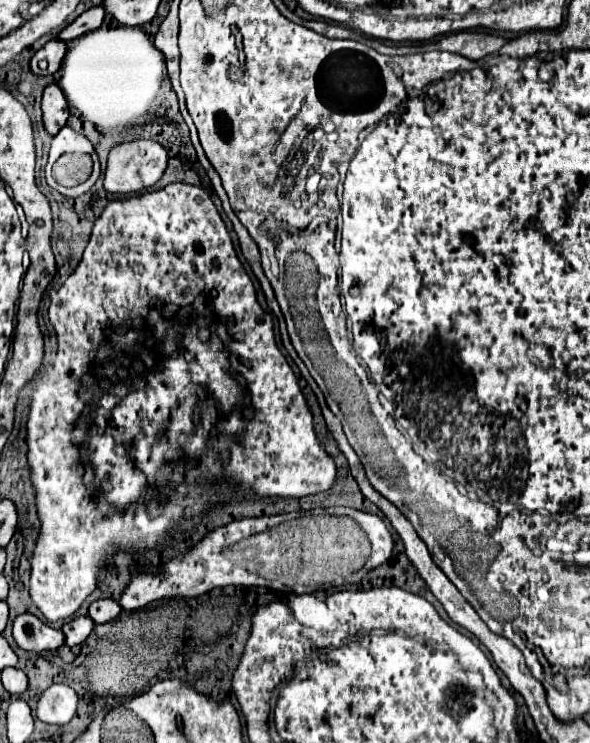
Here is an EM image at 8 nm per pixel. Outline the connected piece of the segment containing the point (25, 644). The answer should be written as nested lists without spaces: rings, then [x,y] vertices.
[[[20,614],[14,620],[14,640],[22,650],[56,650],[64,644],[62,630],[54,630],[32,614]]]

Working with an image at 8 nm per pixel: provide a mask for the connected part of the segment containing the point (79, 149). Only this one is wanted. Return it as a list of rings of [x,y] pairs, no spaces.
[[[64,126],[52,138],[48,166],[52,166],[56,162],[56,158],[60,158],[62,154],[94,154],[94,148],[86,136],[74,132],[70,126]]]

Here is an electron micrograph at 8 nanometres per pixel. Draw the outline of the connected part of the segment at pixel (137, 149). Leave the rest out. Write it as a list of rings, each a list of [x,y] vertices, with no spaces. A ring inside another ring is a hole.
[[[154,140],[124,142],[124,144],[110,150],[108,168],[106,168],[106,174],[104,174],[104,188],[110,194],[142,192],[162,178],[166,164],[168,164],[168,154],[158,142],[154,142]]]

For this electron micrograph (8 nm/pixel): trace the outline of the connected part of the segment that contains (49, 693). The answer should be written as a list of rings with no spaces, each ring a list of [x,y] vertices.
[[[52,684],[38,698],[36,716],[46,724],[62,726],[72,720],[72,716],[76,714],[76,706],[78,706],[78,696],[70,686]]]

